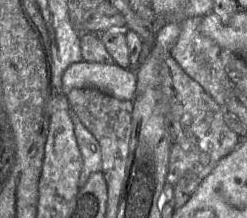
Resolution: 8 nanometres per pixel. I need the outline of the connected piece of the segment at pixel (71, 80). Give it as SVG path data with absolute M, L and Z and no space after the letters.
M81 61L71 64L62 76L64 95L71 89L93 87L119 100L133 101L137 88L135 72L117 65Z

